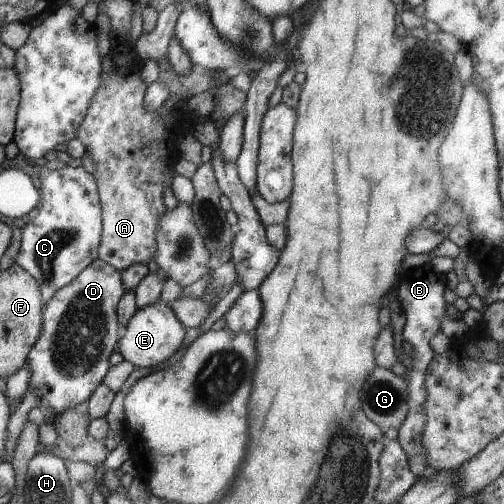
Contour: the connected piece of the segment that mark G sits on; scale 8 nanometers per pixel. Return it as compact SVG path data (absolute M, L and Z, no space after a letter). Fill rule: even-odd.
M375 366L361 384L359 392L363 414L387 430L399 426L407 416L407 382L392 371Z

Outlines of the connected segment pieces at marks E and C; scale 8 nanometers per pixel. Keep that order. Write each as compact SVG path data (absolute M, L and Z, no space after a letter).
M159 299L143 308L136 308L133 316L127 320L123 331L124 333L118 339L117 350L134 368L147 368L167 360L179 348L185 336L183 324L177 320L173 310Z
M83 167L57 170L41 168L41 208L31 222L23 222L21 242L15 263L30 273L39 284L41 306L47 304L53 292L71 282L83 268L98 258L97 247L102 230L96 180Z

